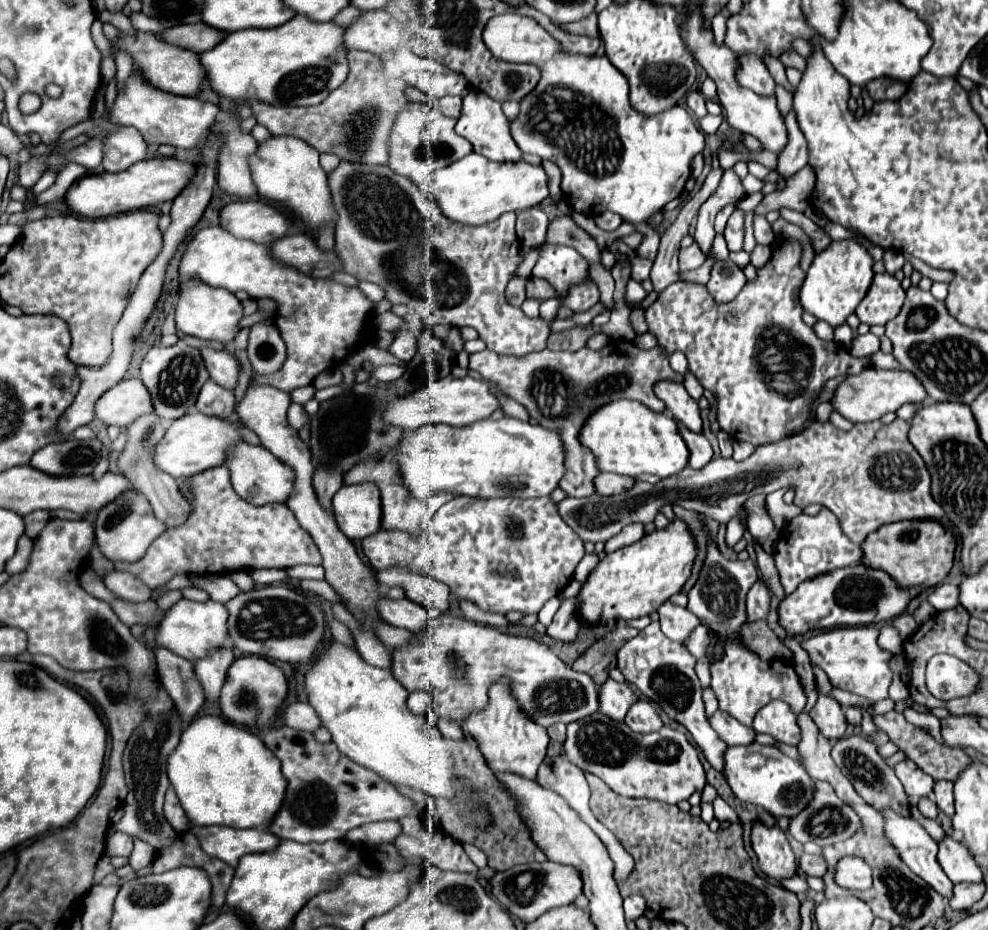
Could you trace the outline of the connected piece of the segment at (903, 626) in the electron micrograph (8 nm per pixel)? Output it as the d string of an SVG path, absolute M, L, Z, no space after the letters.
M901 614L893 619L893 624L899 628L901 638L909 638L918 630L919 625L913 620L913 614Z

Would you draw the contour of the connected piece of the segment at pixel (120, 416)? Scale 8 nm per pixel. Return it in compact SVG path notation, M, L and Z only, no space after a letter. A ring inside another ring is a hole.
M139 378L119 382L111 390L107 390L107 394L103 394L103 398L99 398L99 402L95 404L95 416L107 426L115 424L119 428L125 428L143 414L151 412L151 394Z

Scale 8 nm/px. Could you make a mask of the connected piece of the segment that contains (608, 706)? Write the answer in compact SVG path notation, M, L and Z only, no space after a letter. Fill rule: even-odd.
M607 680L599 688L599 712L613 718L615 722L623 722L629 708L637 702L637 694L629 688L627 682L619 684L615 680Z

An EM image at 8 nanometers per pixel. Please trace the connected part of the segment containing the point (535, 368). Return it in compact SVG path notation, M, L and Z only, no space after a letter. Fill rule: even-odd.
M613 340L601 350L581 348L577 352L553 352L545 348L543 352L531 352L525 356L503 356L493 350L475 352L469 356L469 368L479 372L485 380L497 382L501 392L523 404L529 416L541 426L555 430L567 446L567 474L559 486L569 496L593 496L595 476L599 474L595 456L587 450L579 434L591 414L615 400L639 400L655 412L663 412L665 404L655 394L655 384L661 380L683 382L681 374L675 374L669 366L667 352L661 346L643 350L627 340Z

